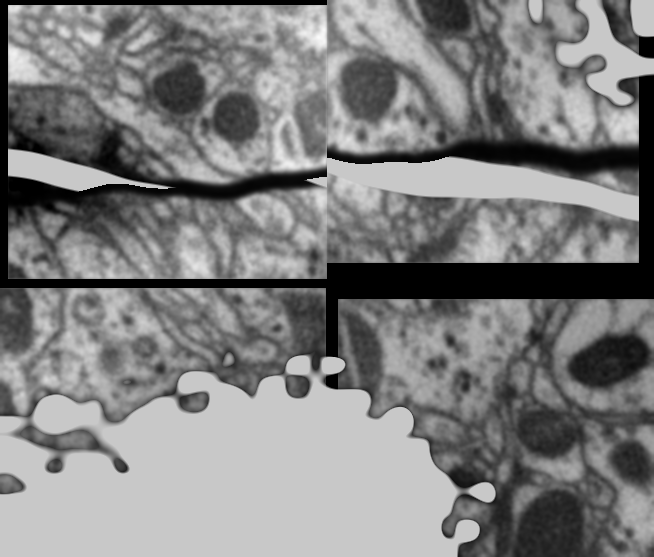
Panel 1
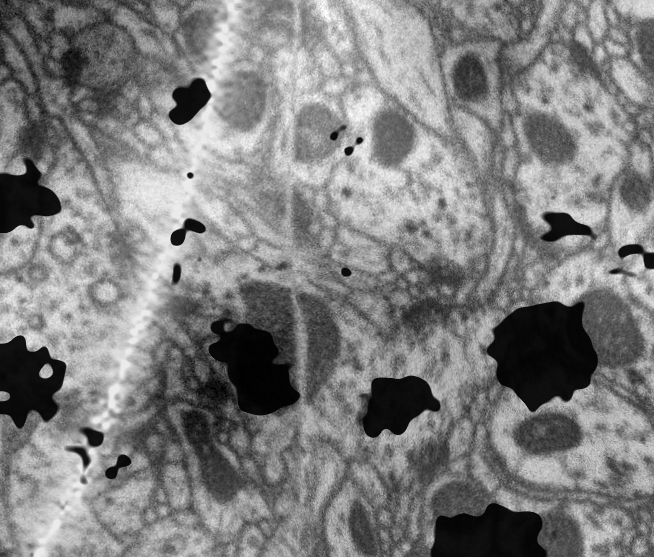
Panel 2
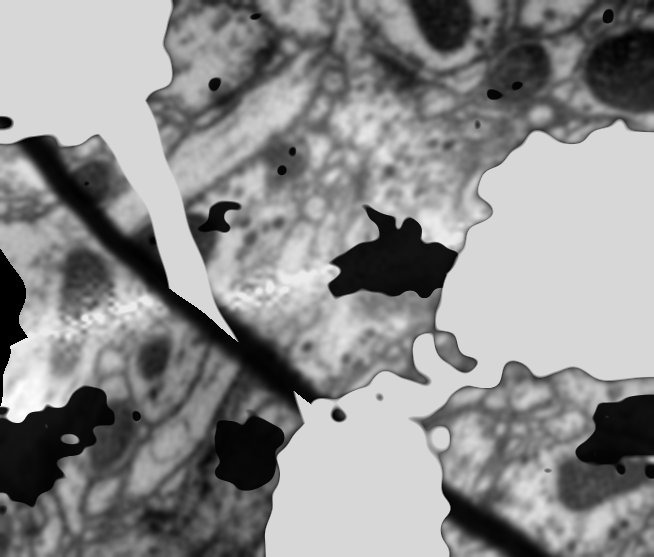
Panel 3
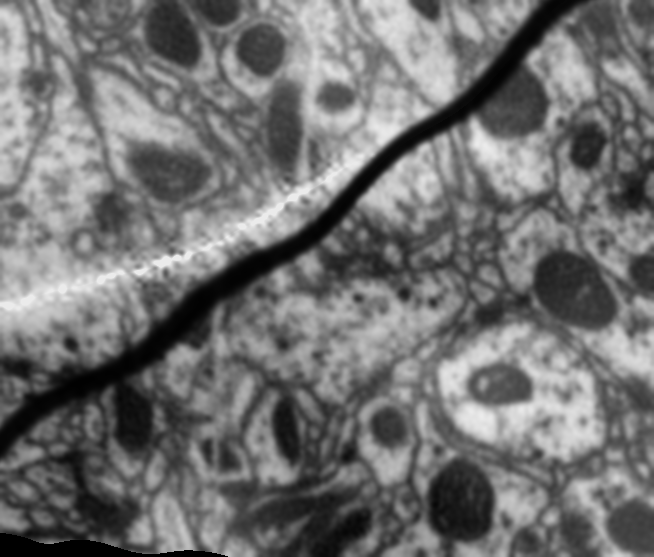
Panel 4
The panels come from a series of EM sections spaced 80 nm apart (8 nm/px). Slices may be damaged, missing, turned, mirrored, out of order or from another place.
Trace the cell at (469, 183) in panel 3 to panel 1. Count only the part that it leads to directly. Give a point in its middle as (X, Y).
(441, 428)

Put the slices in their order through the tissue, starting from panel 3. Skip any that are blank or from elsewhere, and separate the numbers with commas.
3, 1, 2, 4

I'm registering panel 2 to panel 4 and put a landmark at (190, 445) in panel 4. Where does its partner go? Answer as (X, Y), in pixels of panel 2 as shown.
(277, 522)

